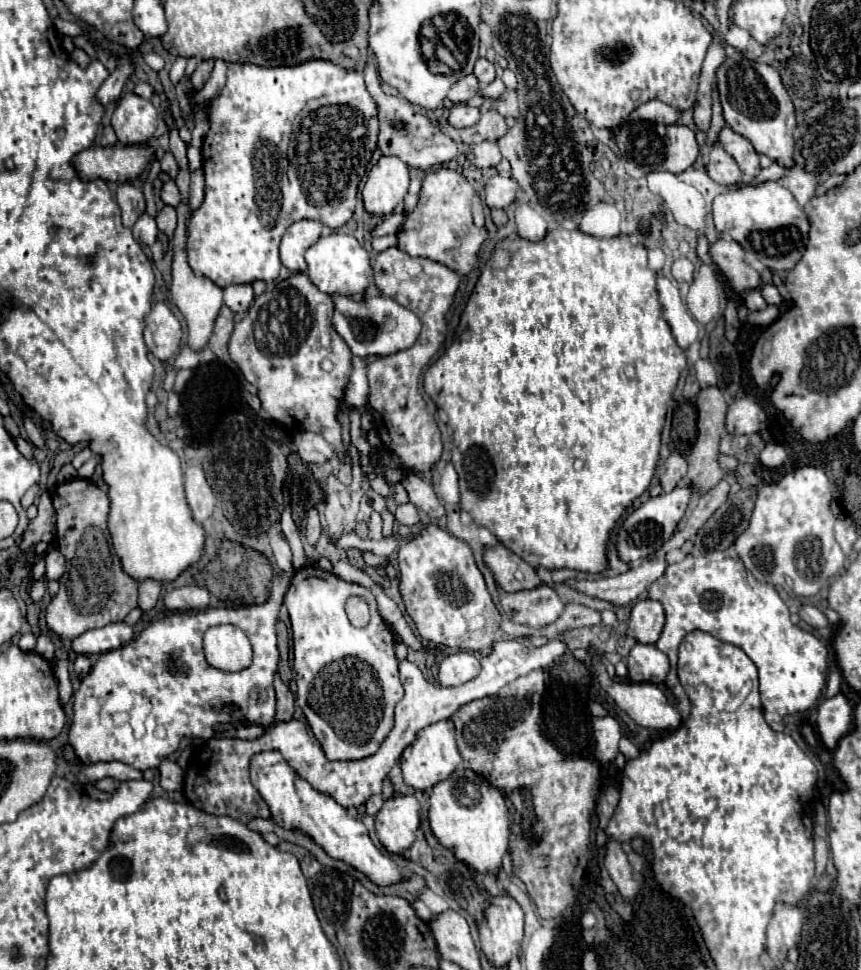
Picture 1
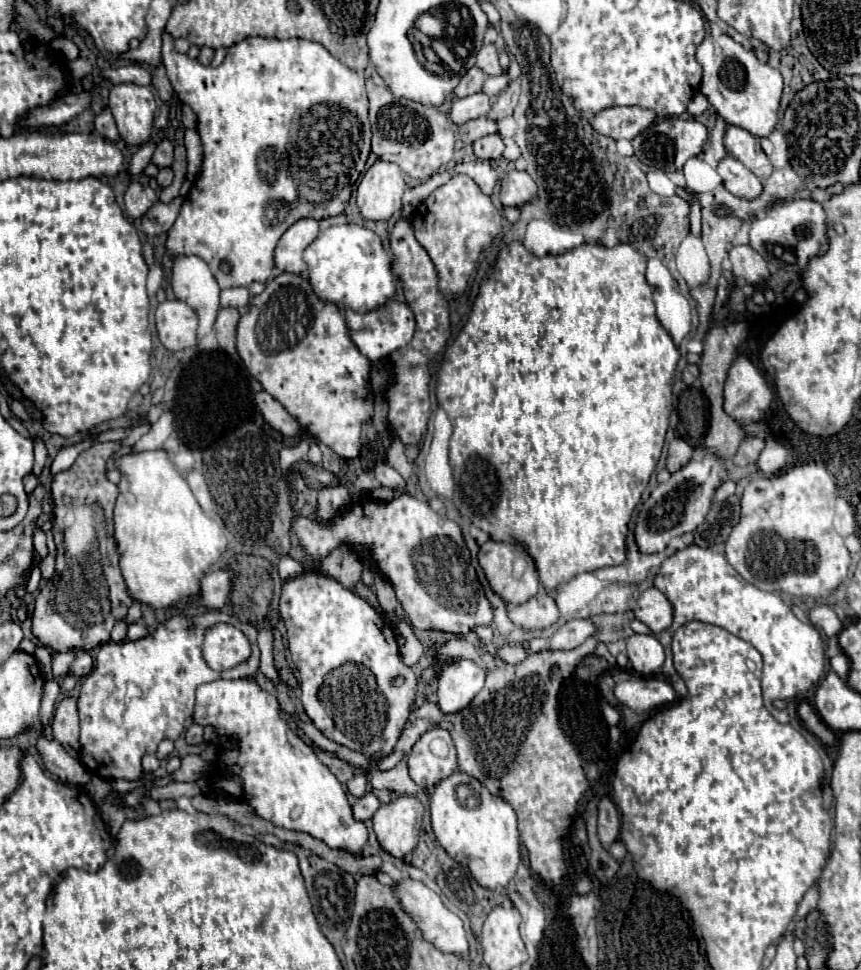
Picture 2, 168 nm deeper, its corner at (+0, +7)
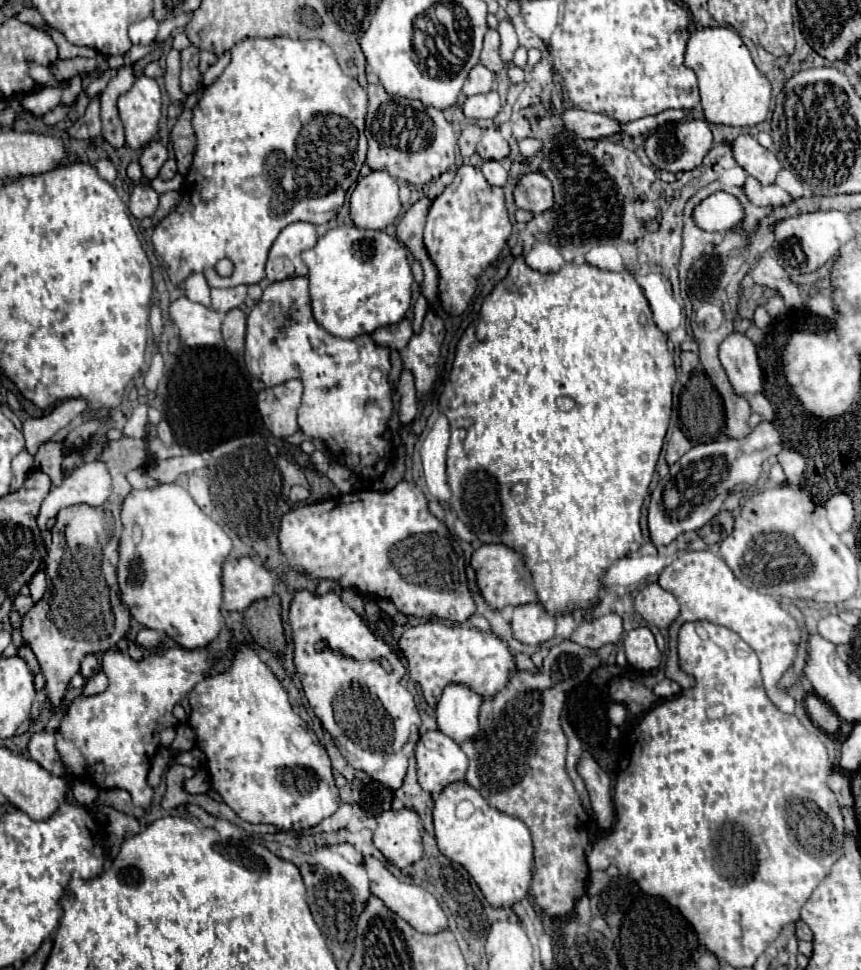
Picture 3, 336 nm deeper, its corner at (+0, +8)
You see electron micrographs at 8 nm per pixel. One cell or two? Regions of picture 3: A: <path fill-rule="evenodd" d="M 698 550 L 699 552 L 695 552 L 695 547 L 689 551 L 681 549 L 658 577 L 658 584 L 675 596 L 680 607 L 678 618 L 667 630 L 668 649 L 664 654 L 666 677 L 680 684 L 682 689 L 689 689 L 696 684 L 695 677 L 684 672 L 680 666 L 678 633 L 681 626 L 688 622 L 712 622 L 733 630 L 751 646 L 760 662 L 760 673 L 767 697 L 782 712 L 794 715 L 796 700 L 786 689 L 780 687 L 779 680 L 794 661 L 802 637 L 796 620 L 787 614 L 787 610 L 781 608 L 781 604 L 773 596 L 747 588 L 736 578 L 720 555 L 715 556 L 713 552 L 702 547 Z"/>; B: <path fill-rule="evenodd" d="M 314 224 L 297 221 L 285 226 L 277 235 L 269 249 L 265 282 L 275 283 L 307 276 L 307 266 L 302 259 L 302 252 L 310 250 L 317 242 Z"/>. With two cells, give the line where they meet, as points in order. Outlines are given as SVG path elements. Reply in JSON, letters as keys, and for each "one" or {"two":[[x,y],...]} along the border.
{"A":"one","B":"one"}

